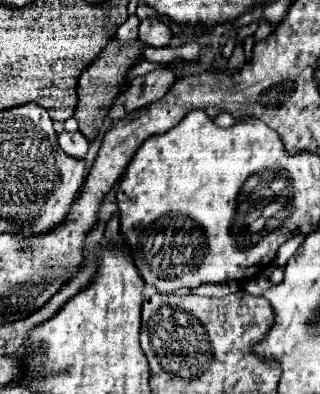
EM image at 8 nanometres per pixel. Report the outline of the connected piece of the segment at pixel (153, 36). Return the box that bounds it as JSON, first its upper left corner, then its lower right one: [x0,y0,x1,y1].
[139,17,173,47]

